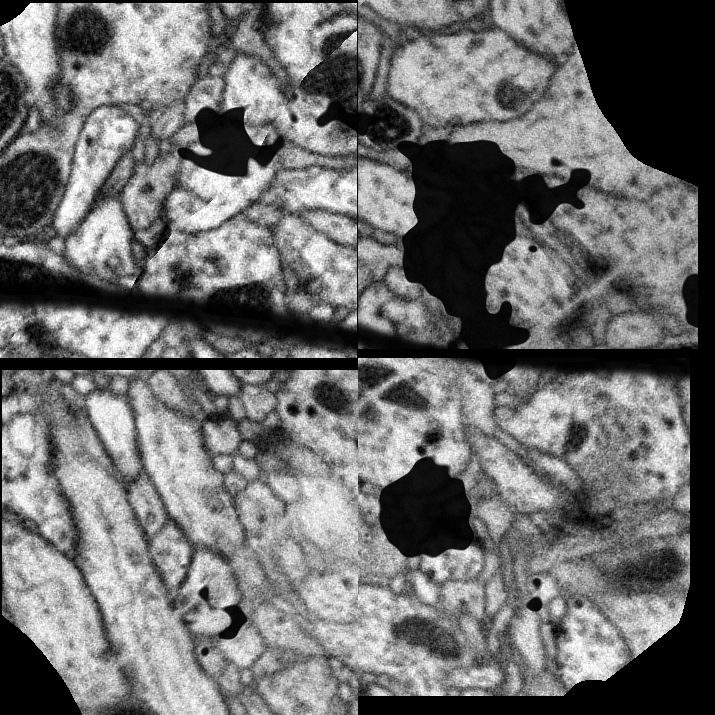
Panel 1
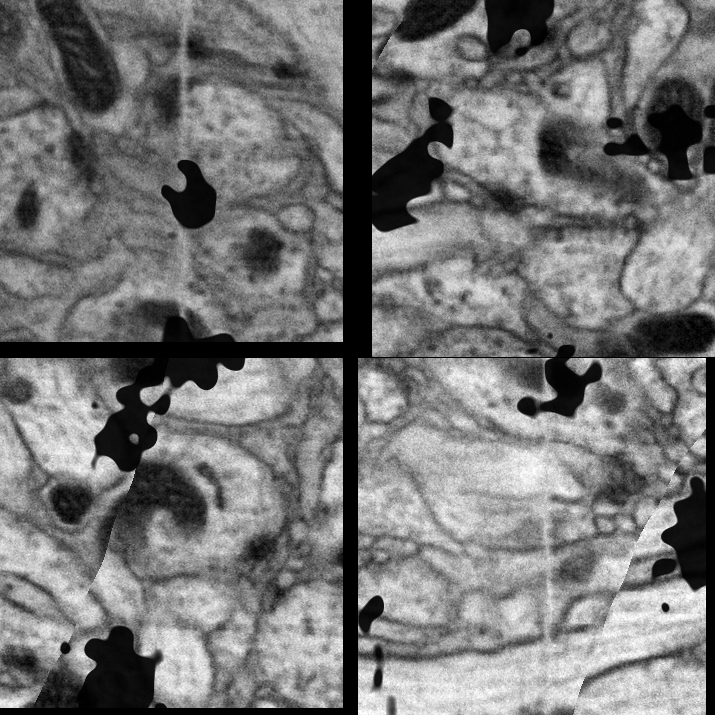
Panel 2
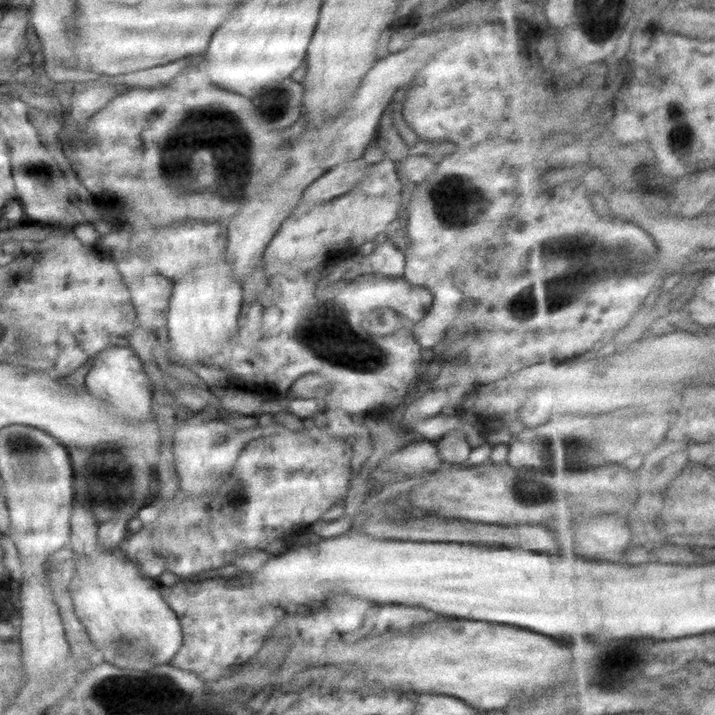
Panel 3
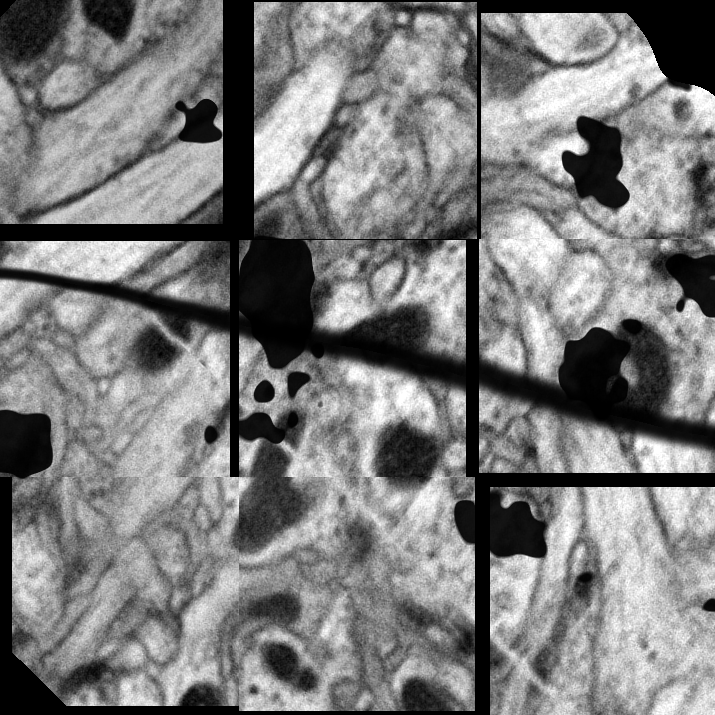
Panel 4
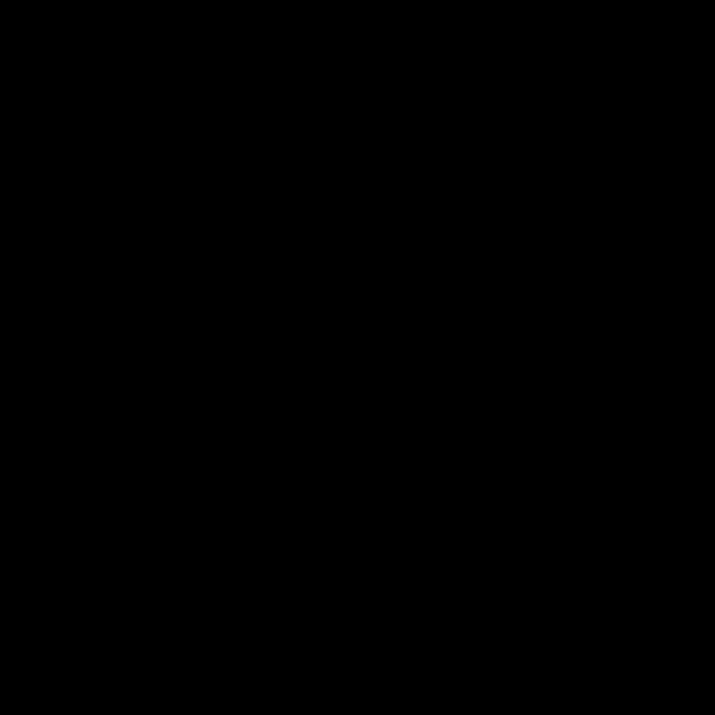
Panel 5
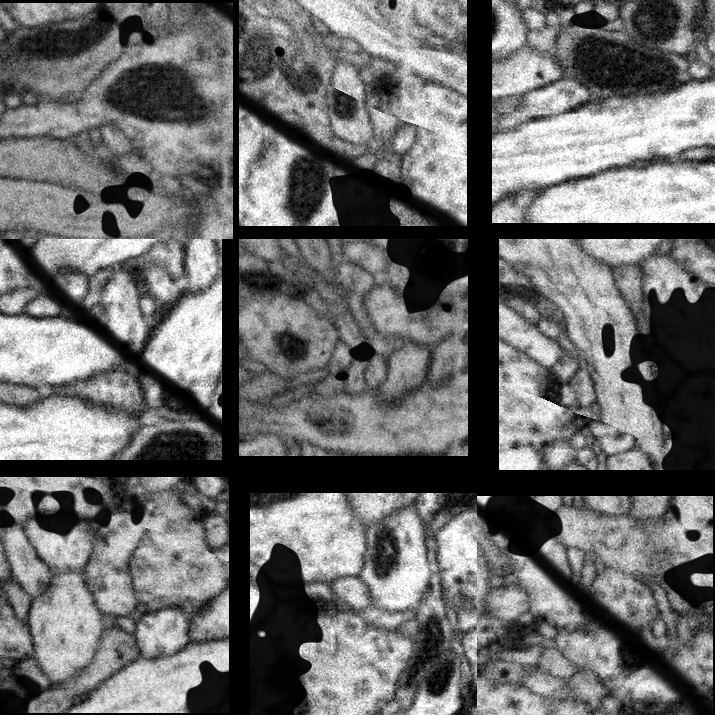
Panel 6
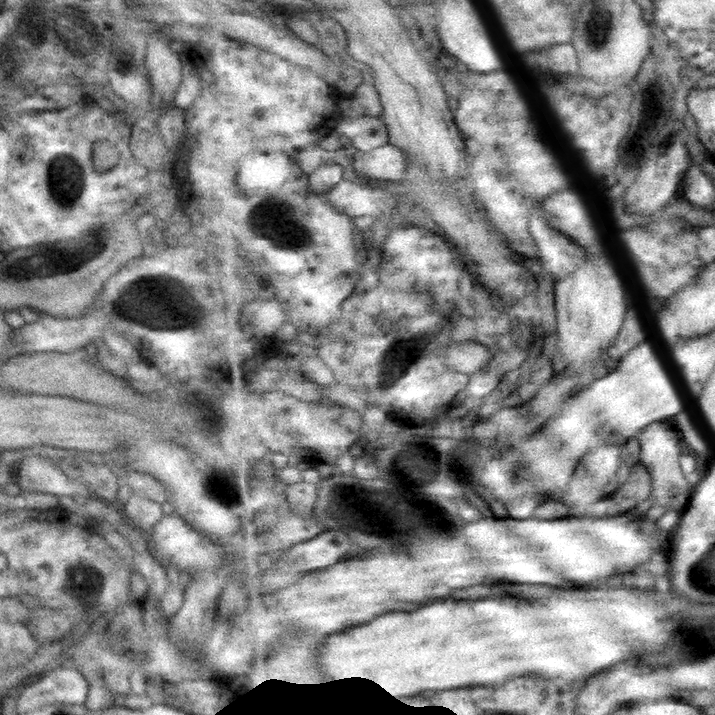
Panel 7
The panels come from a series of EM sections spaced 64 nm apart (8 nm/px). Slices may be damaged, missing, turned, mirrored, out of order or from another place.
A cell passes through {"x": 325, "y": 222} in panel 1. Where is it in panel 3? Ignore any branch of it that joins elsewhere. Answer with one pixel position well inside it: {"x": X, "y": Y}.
{"x": 341, "y": 179}

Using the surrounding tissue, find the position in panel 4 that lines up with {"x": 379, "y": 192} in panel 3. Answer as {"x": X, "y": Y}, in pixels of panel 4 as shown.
{"x": 490, "y": 398}

